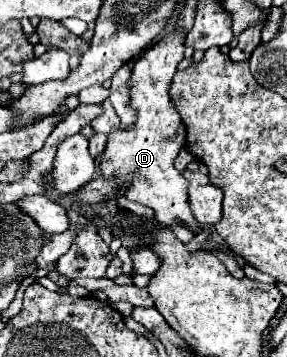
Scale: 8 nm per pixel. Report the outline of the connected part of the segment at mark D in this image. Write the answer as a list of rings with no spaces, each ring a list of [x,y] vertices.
[[[168,34],[158,44],[152,44],[132,68],[130,78],[130,106],[138,110],[138,120],[128,130],[114,130],[108,136],[108,144],[100,164],[100,170],[106,178],[130,180],[124,196],[130,202],[140,202],[150,206],[156,212],[160,224],[178,224],[180,220],[192,228],[200,224],[194,222],[186,198],[186,180],[174,168],[174,158],[186,144],[184,126],[180,114],[170,104],[170,82],[176,74],[178,64],[184,58],[184,34]]]

